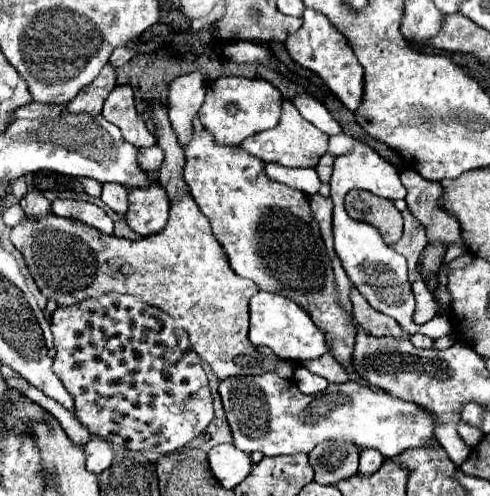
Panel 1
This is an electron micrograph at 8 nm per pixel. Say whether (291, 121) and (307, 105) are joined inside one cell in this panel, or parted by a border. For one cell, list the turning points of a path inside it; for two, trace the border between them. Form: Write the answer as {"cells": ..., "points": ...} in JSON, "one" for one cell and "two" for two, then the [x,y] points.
{"cells":"two","points":[[291,100],[305,120],[314,124],[321,132],[328,134],[330,137]]}

